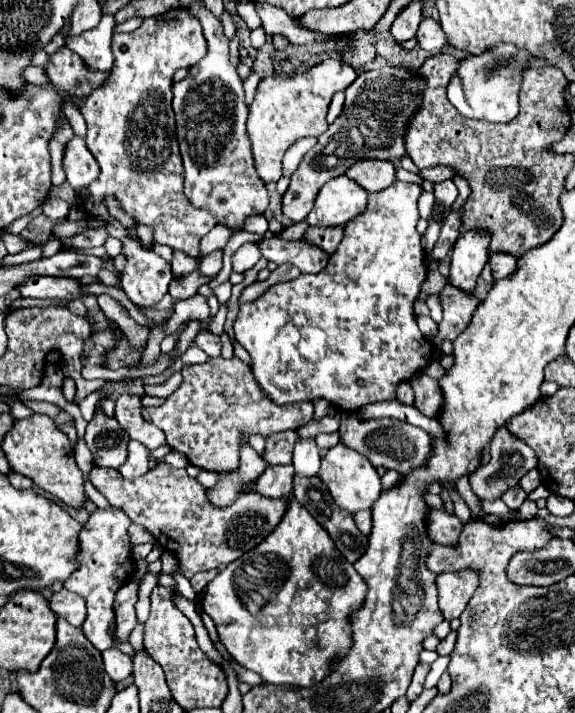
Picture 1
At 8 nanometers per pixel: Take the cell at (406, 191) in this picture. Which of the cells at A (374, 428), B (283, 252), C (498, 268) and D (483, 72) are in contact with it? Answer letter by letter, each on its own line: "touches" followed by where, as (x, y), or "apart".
A: touches (348, 411)
B: touches (319, 270)
C: apart
D: apart

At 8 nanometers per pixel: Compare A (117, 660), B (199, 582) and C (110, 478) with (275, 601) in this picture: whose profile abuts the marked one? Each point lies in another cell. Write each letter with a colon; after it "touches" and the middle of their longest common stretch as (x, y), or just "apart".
A: apart
B: touches (208, 583)
C: touches (264, 537)

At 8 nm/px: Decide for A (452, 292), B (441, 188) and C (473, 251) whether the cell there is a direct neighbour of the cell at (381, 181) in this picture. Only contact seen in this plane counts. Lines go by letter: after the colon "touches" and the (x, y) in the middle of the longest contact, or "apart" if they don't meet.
A: apart
B: apart
C: apart

